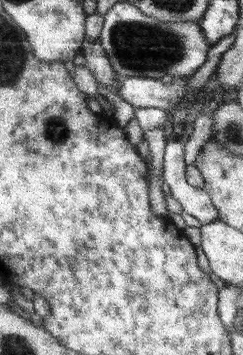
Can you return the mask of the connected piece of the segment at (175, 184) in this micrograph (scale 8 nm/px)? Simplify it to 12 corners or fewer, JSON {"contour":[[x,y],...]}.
{"contour":[[163,152],[162,180],[171,197],[200,225],[218,219],[205,189],[189,185]]}

